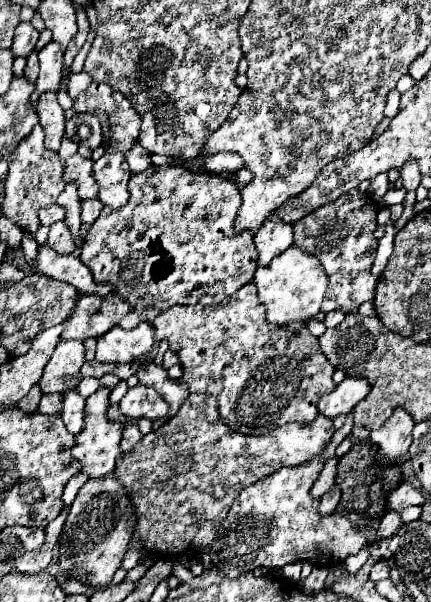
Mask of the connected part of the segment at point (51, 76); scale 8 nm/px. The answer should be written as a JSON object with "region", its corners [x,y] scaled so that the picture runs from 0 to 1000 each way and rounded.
{"region":[[[111,71],[93,88],[93,125],[84,135],[84,148],[70,161],[74,178],[84,178],[88,161],[97,151],[135,151],[139,148],[139,118],[144,118],[144,91],[148,85],[139,81],[135,71]]]}

